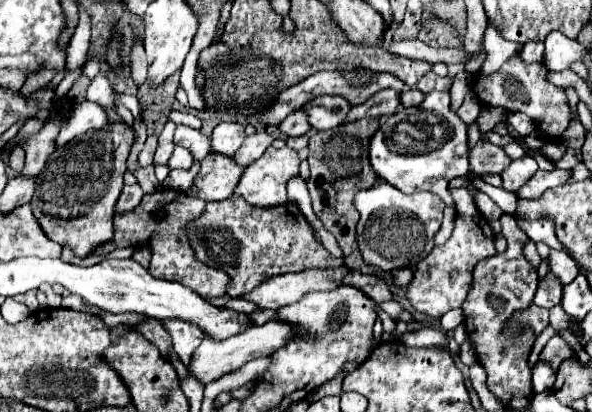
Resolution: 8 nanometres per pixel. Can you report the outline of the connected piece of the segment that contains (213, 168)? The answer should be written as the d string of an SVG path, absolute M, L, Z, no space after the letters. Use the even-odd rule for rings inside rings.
M207 155L201 161L201 169L195 177L197 199L203 201L221 201L233 195L233 189L239 183L243 167L239 167L227 155Z

